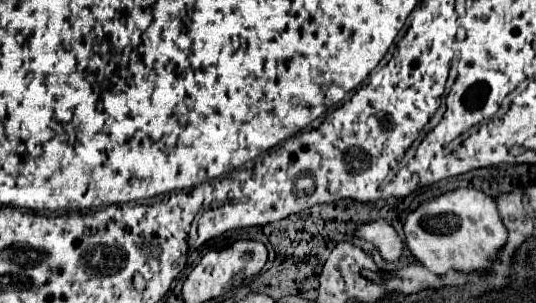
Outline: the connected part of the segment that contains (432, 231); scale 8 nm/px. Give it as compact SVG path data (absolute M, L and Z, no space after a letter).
M455 188L437 198L429 198L407 214L403 232L409 252L435 274L445 274L451 268L463 272L485 270L489 258L505 244L505 226L493 198L475 188Z

